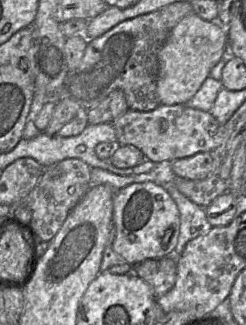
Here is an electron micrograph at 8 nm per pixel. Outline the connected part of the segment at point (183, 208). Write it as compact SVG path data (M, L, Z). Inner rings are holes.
M174 184L160 186L169 193L179 210L180 232L173 255L180 256L190 240L208 234L212 229L212 225L206 218L206 208L195 204L184 196Z

